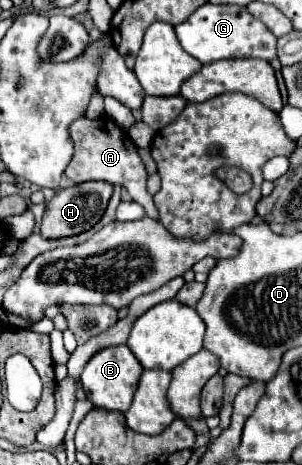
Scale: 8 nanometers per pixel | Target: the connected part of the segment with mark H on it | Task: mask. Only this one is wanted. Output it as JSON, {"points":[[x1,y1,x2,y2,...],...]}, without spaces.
{"points":[[86,181,68,189,60,189,46,205,46,211,40,223,40,235,44,239,62,239,62,237,78,235,92,229,102,219,110,195,112,195,112,185,104,181]]}

